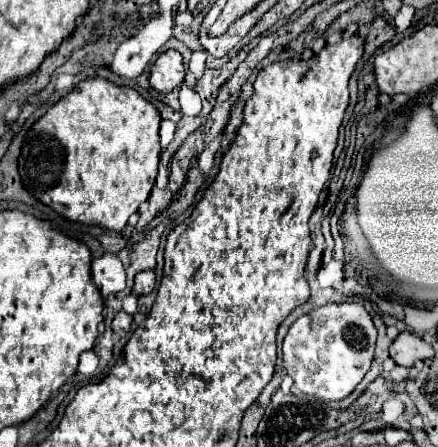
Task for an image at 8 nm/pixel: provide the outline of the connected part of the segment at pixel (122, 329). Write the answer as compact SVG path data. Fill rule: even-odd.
M124 310L116 312L114 320L112 320L112 330L116 336L126 336L130 332L130 324L132 324L132 316L126 314Z

